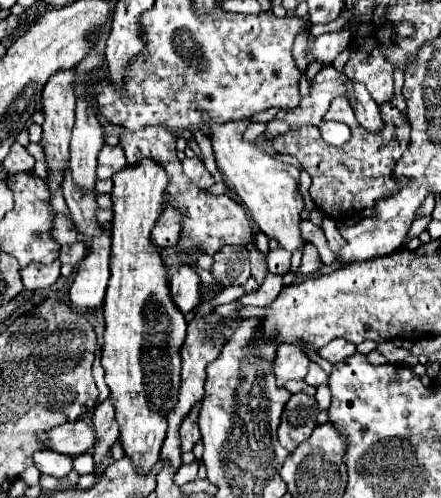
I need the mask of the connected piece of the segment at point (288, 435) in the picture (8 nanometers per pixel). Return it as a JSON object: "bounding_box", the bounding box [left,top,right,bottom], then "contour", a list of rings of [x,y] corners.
{"bounding_box":[279,394,319,452],"contour":[[[293,394],[285,404],[279,424],[279,444],[289,452],[307,440],[315,428],[319,408],[315,398],[307,394]]]}

